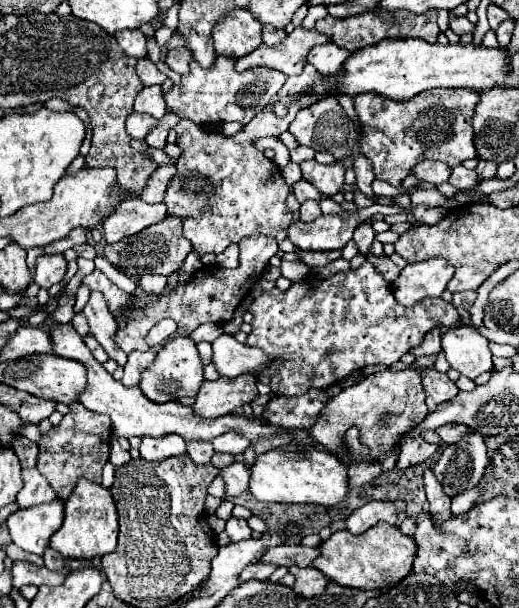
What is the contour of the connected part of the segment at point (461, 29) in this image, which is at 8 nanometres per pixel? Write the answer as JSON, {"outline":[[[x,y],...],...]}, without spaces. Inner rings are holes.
{"outline":[[[449,17],[449,27],[457,33],[457,35],[467,35],[467,33],[471,33],[473,29],[475,29],[475,25],[473,23],[469,23],[465,17]]]}

